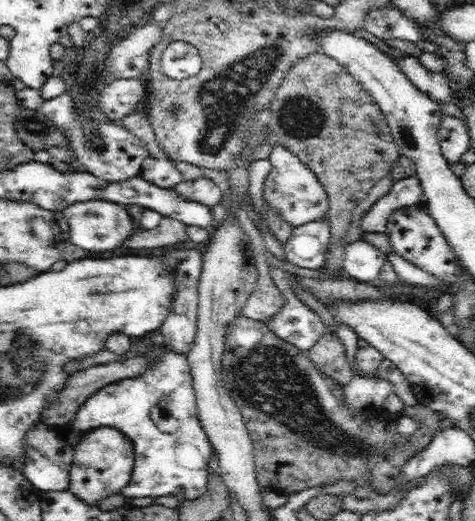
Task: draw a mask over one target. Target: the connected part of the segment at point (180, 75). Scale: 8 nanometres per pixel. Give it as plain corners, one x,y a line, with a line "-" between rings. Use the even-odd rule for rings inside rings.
183,41
172,42
160,59
160,70
165,76
183,81
198,74
203,66
198,50

